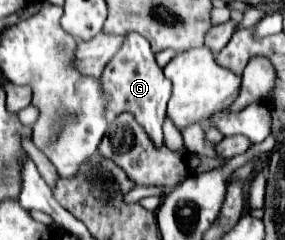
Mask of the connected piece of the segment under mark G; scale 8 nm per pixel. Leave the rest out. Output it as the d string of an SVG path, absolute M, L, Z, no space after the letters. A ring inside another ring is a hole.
M128 32L122 42L122 50L114 54L114 60L110 60L100 76L100 88L106 94L106 110L112 114L130 112L134 120L146 130L148 138L156 148L162 148L162 122L166 118L166 104L170 98L172 84L166 80L162 68L154 60L154 52L150 50L150 44L144 40L144 36L136 32Z

